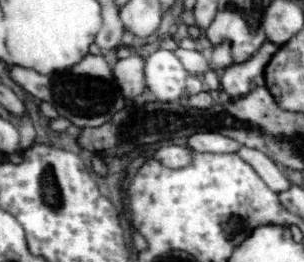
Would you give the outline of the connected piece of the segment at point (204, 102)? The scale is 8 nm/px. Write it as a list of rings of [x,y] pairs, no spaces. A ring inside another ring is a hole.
[[[199,92],[199,94],[189,96],[189,104],[191,104],[193,108],[205,110],[205,108],[211,108],[211,106],[213,106],[213,98],[211,98],[209,92]]]

